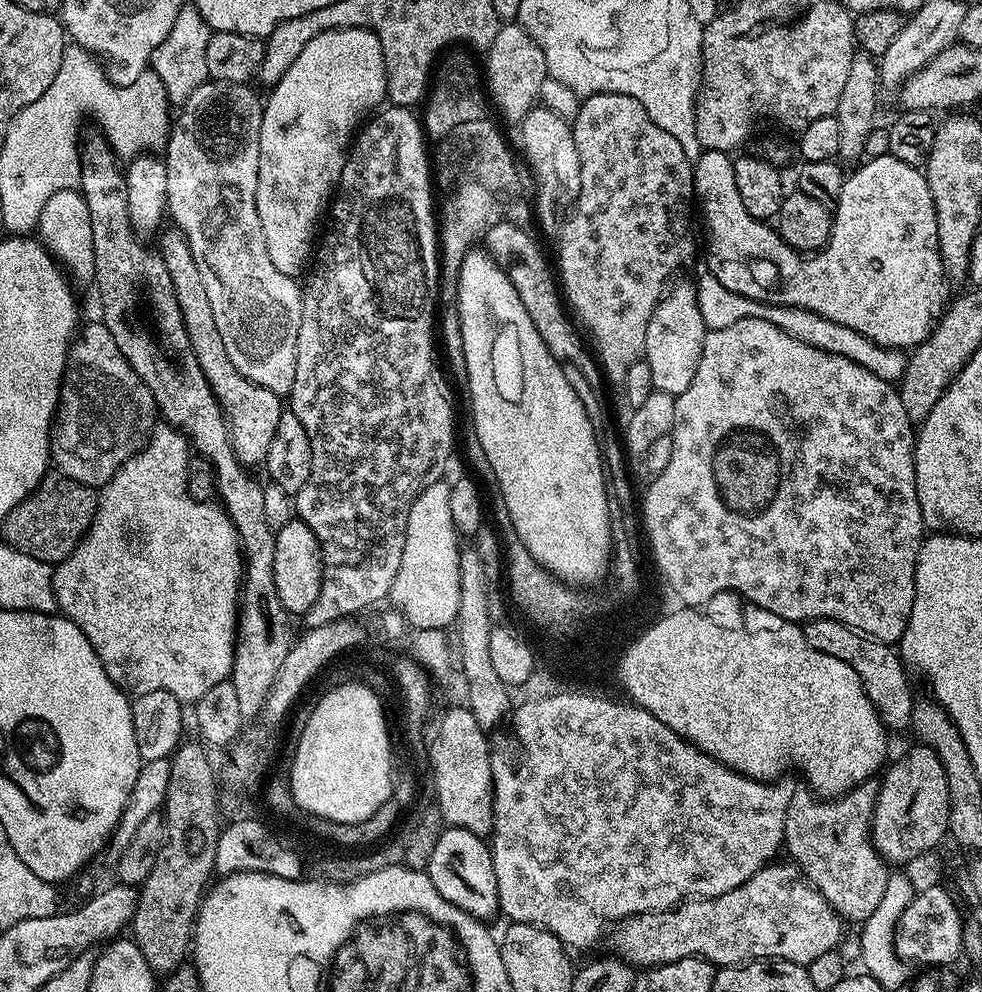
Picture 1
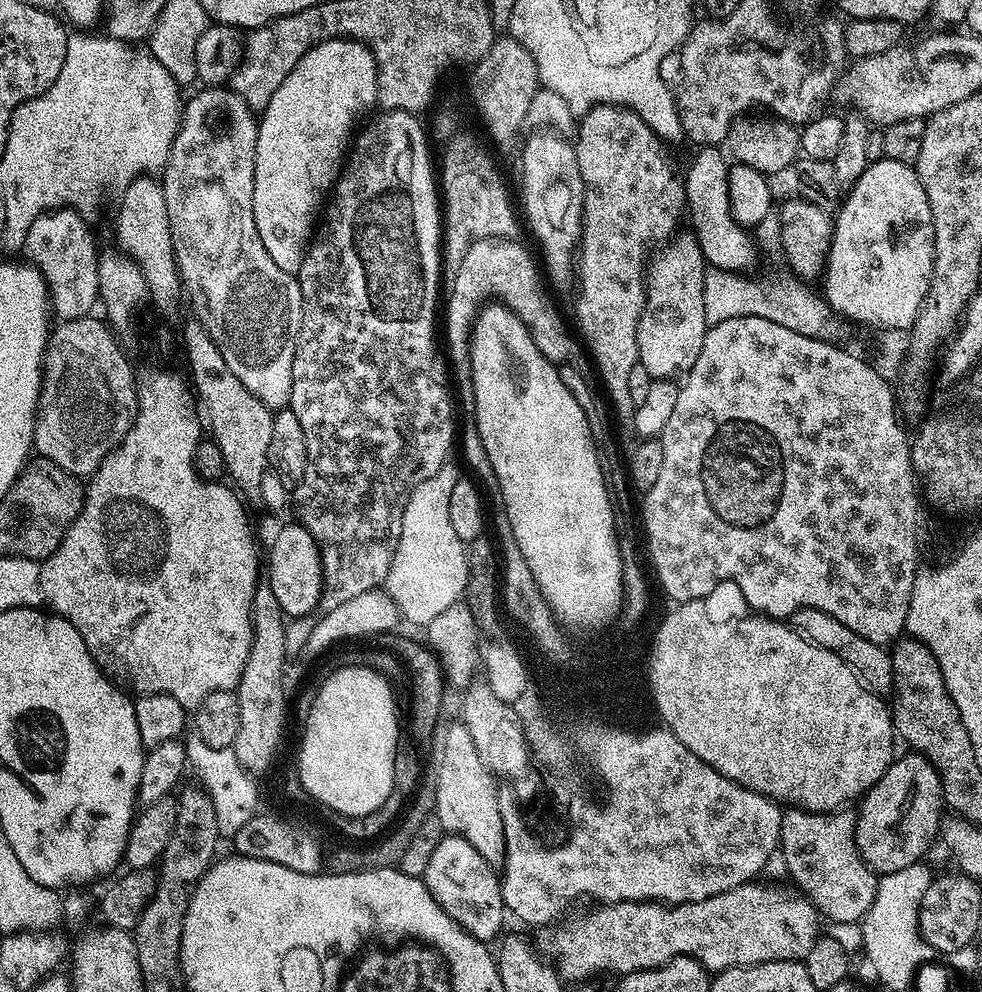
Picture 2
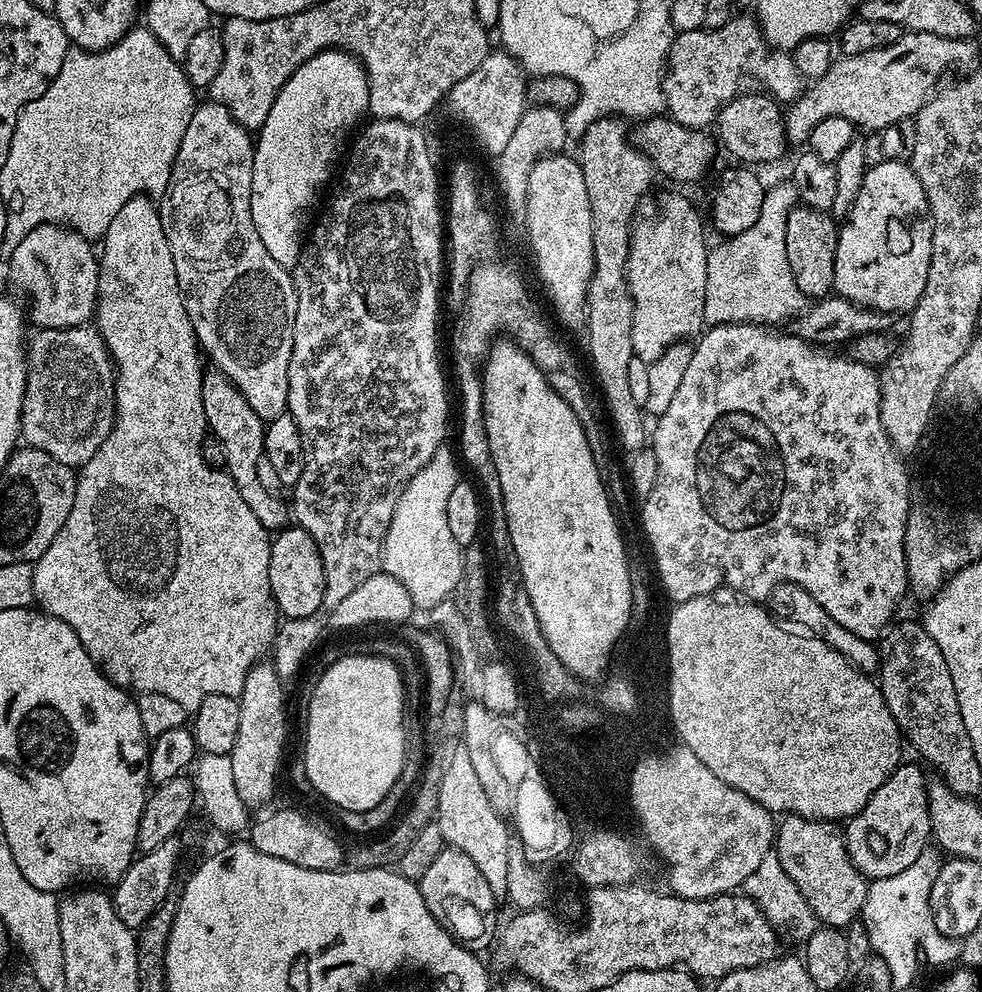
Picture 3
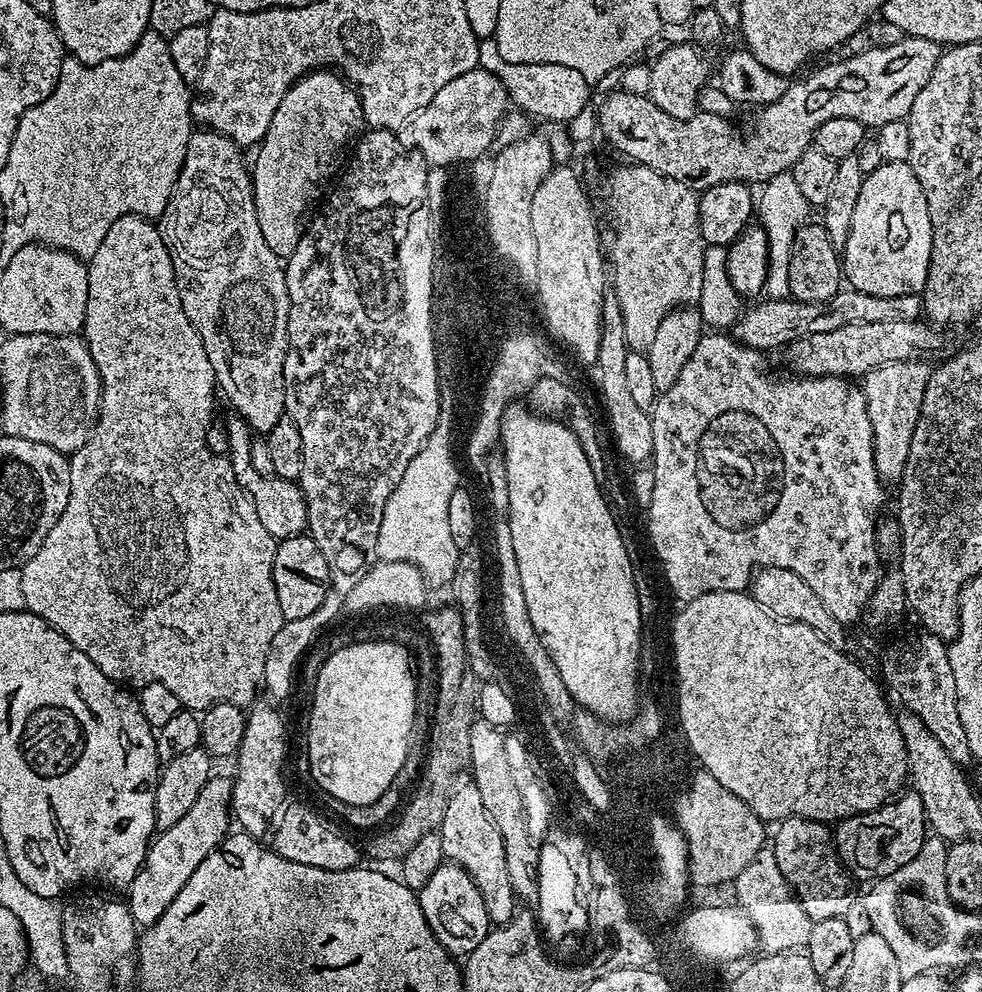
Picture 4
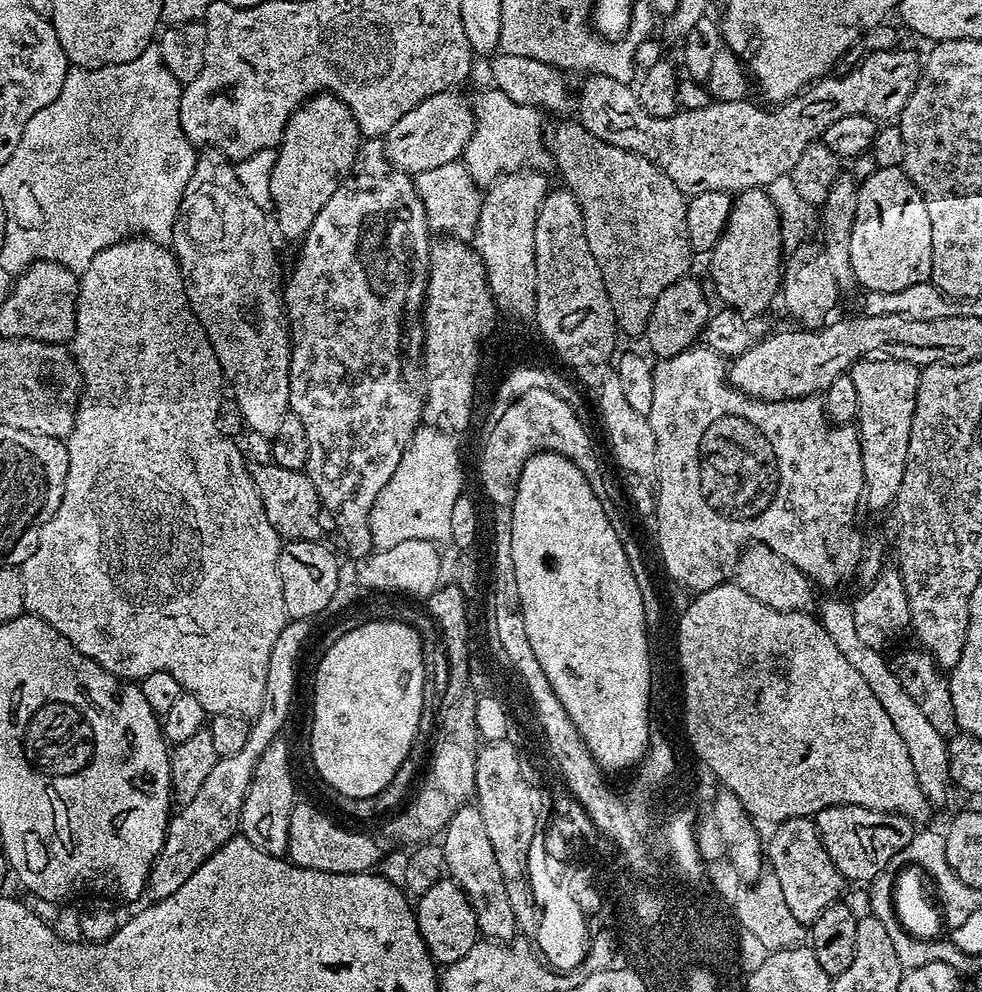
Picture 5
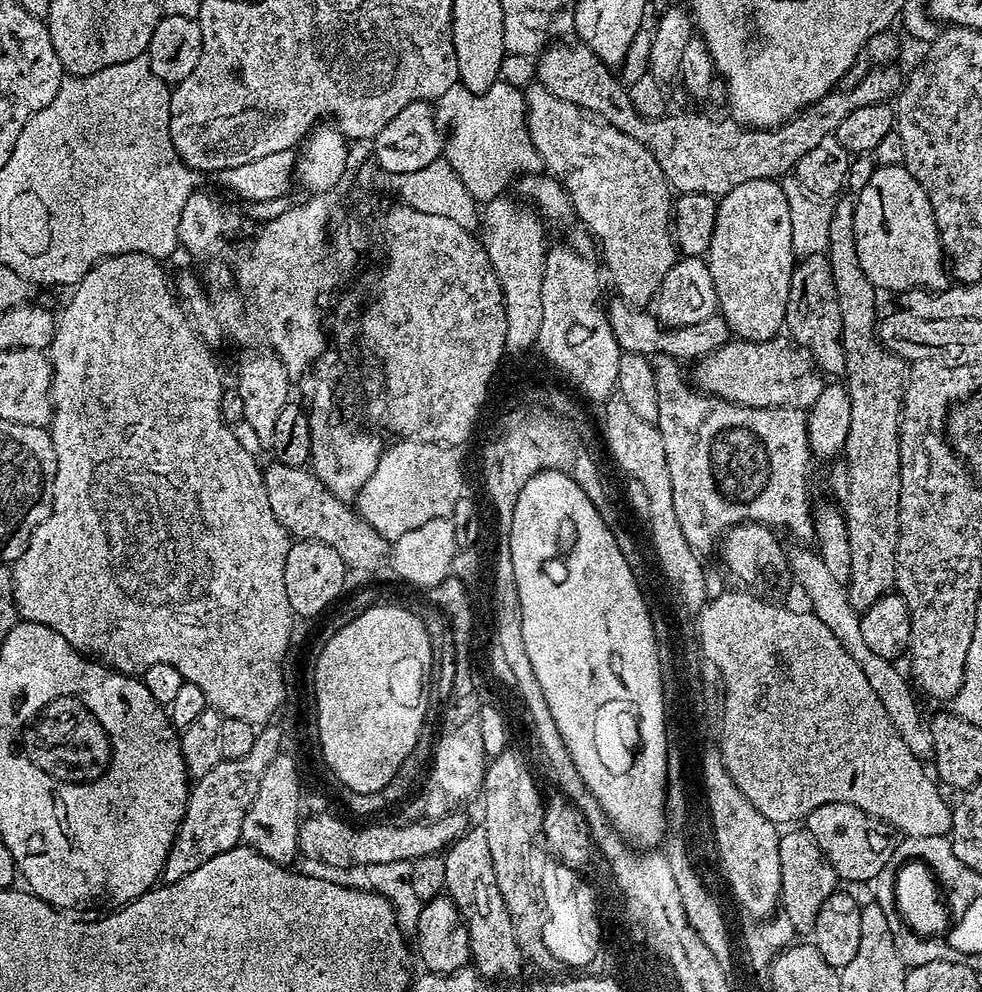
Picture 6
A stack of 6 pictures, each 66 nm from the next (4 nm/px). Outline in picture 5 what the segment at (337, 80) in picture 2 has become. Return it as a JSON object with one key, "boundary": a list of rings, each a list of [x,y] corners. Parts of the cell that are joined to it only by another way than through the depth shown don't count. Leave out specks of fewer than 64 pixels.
{"boundary":[[[327,94],[314,96],[305,100],[297,108],[296,113],[288,119],[284,136],[280,139],[278,151],[275,153],[277,156],[276,161],[272,164],[272,177],[268,180],[268,192],[272,195],[273,202],[276,203],[274,224],[275,227],[276,224],[280,227],[282,235],[303,238],[308,233],[318,210],[322,210],[322,206],[326,206],[330,194],[334,194],[341,179],[351,172],[352,163],[358,154],[361,143],[360,128],[356,125],[352,111],[337,96]]]}

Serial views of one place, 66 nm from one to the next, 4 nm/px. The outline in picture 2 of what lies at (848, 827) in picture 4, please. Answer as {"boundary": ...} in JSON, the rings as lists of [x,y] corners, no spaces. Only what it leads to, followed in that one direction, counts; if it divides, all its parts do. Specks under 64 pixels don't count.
{"boundary":[[[911,750],[905,753],[905,756],[897,755],[886,774],[864,793],[856,812],[856,845],[864,861],[877,874],[921,863],[928,847],[935,840],[937,843],[946,812],[938,770],[934,770],[922,753]]]}

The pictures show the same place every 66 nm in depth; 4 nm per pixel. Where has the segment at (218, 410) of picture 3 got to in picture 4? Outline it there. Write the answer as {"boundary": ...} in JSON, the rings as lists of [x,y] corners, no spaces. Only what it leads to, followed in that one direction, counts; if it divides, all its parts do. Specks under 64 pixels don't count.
{"boundary":[[[232,414],[227,417],[229,432],[229,450],[227,457],[234,466],[234,474],[240,487],[248,493],[248,497],[254,502],[254,510],[258,510],[258,519],[262,526],[271,534],[277,542],[299,536],[308,526],[308,506],[304,500],[304,492],[300,489],[299,483],[294,480],[284,480],[275,474],[263,476],[254,470],[250,462],[250,446],[254,439],[254,433],[247,421],[239,414]]]}

